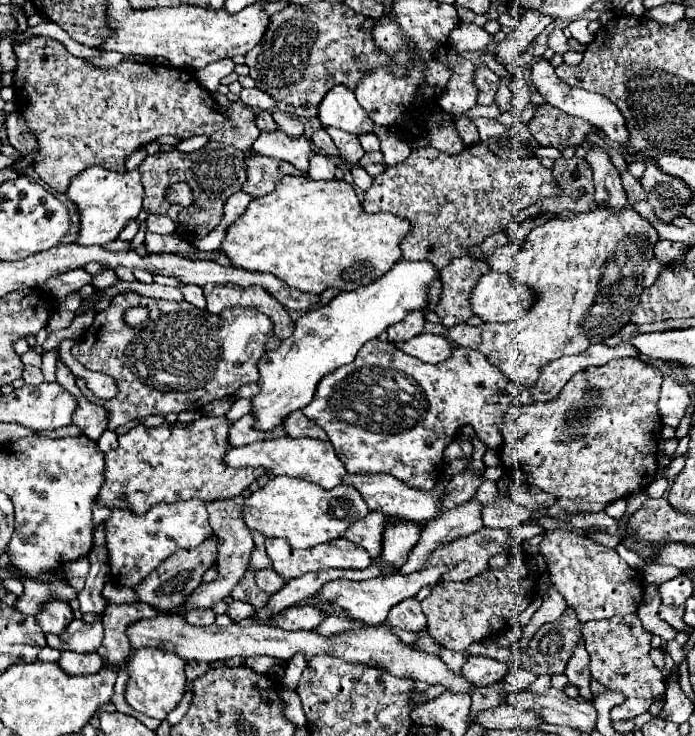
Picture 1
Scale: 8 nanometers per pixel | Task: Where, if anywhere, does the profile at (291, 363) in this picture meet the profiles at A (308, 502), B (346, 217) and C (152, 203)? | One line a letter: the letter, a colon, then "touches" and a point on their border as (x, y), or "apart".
A: apart
B: touches (370, 282)
C: apart

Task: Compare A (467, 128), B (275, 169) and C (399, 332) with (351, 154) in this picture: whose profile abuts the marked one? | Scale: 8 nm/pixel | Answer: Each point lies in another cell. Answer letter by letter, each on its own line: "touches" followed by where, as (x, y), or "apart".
A: apart
B: apart
C: apart

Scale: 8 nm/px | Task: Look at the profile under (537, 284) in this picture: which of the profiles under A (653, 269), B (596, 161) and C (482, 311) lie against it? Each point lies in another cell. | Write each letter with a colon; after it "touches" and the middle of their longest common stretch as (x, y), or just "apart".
A: touches (643, 272)
B: touches (611, 208)
C: touches (526, 308)

